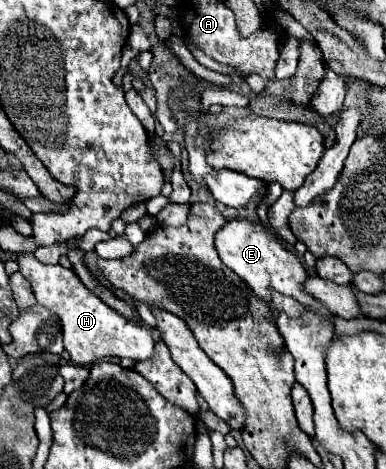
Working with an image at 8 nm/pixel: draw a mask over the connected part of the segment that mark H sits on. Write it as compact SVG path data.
M18 252L16 256L20 272L32 284L38 304L44 304L44 308L60 318L64 348L74 364L92 366L94 362L112 356L142 362L154 356L154 340L150 330L104 306L104 302L94 292L90 292L72 270L62 268L60 264L42 264L32 252Z

